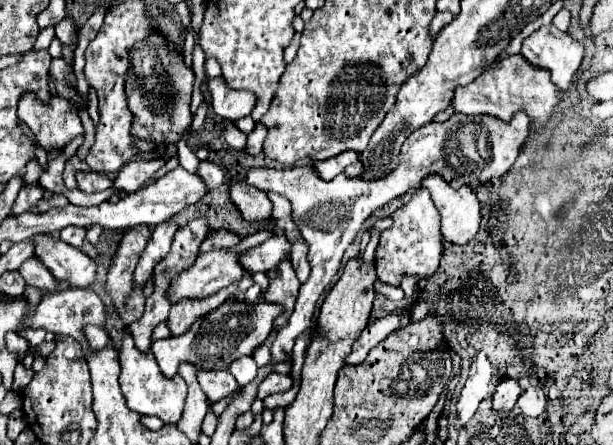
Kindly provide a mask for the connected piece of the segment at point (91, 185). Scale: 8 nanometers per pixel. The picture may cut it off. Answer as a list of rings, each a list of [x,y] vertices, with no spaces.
[[[78,172],[76,182],[78,182],[78,190],[106,190],[114,186],[112,178],[98,172]]]

